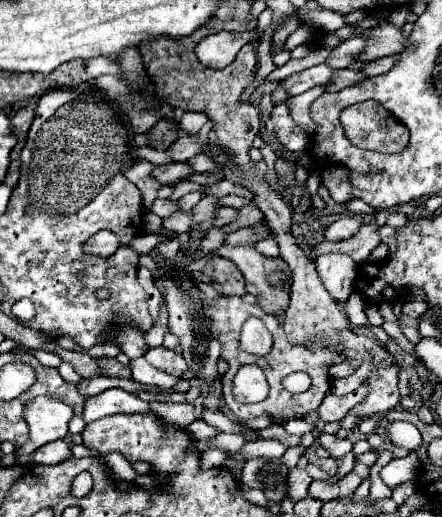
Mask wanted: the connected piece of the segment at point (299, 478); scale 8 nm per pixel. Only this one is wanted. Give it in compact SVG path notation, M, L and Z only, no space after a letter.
M299 467L291 469L289 471L289 497L291 499L307 497L311 481L313 481L313 477L305 469L299 469Z

